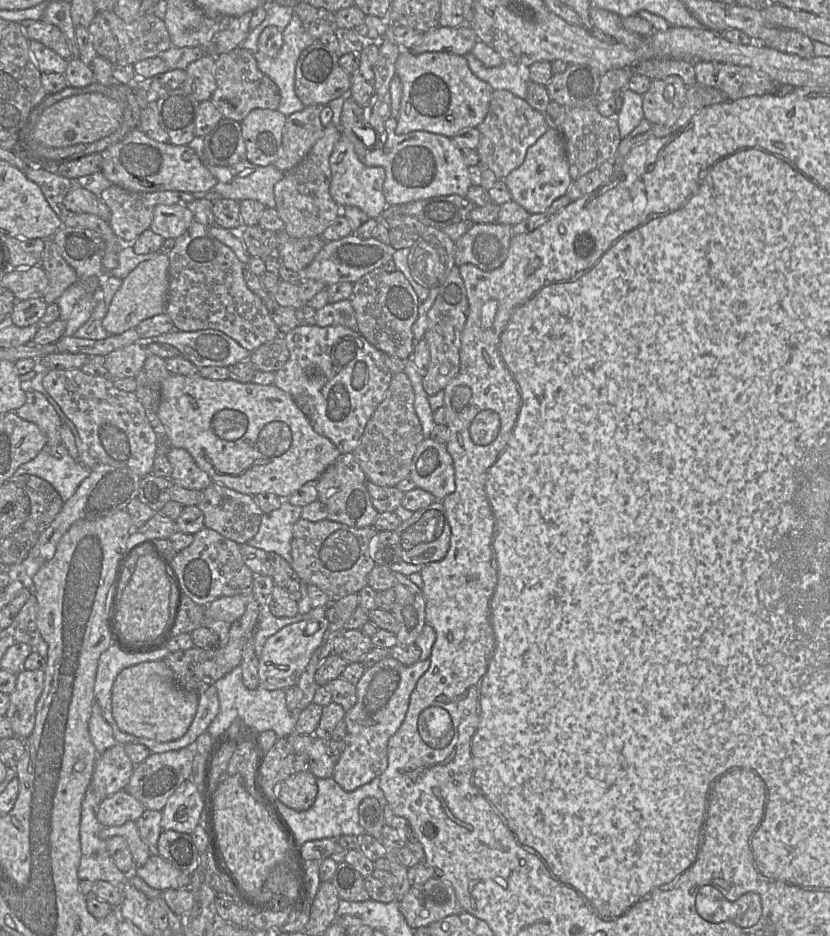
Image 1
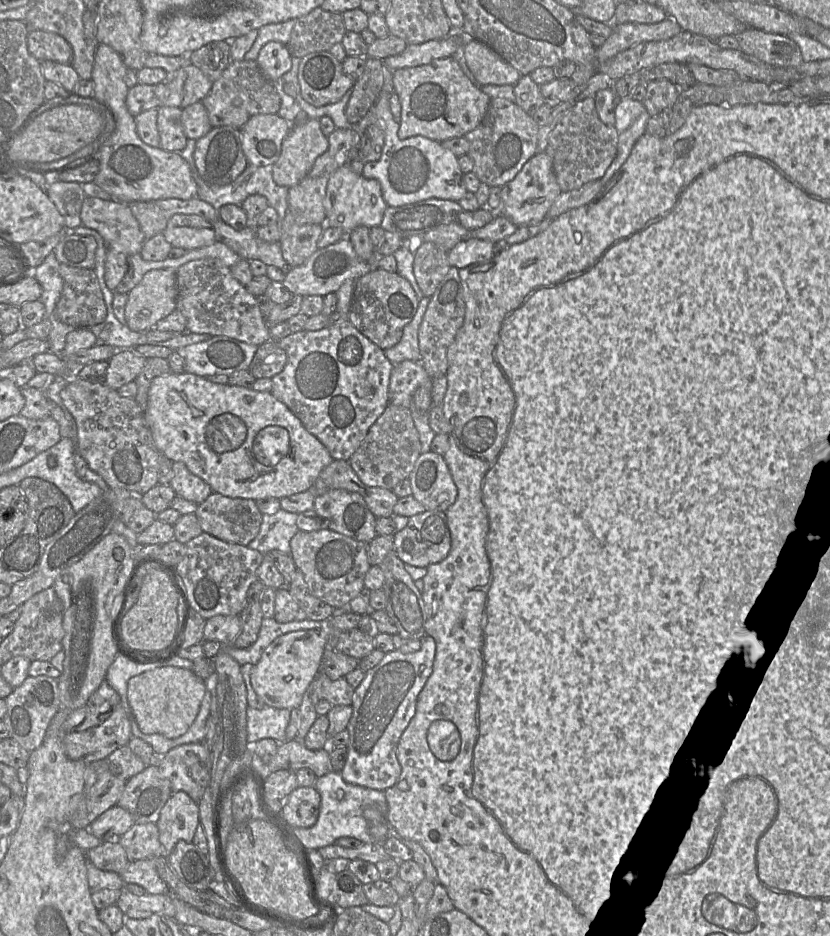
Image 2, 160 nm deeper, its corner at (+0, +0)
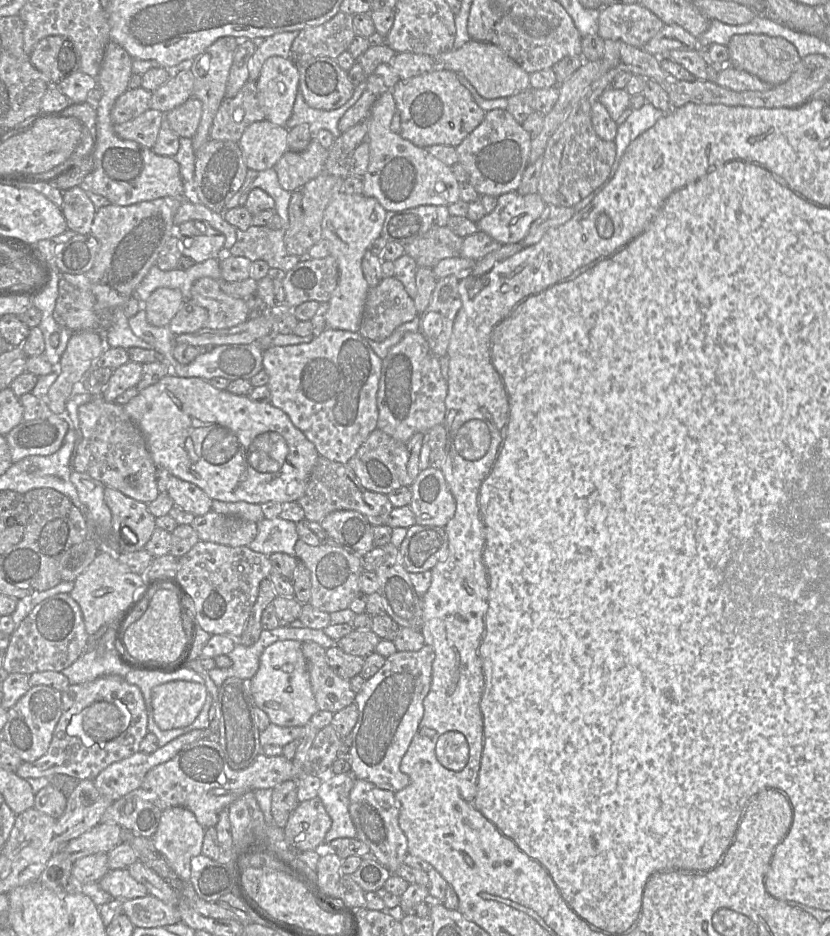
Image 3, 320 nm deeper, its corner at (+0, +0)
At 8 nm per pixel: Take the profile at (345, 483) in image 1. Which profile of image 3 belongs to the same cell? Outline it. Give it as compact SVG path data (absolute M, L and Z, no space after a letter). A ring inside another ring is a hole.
M337 510L321 522L332 543L363 558L374 547L373 526L361 513L354 510Z

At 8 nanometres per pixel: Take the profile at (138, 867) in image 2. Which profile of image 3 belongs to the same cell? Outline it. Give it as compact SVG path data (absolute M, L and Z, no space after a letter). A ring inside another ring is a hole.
M127 868L109 870L97 883L113 898L123 901L148 895L146 887L137 882Z

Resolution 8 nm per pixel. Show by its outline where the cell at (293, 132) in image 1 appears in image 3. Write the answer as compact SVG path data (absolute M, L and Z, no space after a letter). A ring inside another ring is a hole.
M315 137L303 151L287 150L274 166L280 185L289 192L299 189L324 170L327 158L328 150Z

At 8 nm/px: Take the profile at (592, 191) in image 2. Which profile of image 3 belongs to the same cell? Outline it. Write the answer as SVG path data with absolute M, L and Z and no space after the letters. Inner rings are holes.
M546 204L542 214L532 223L528 234L520 242L522 247L538 243L549 229L566 223L574 215L573 206L564 207Z

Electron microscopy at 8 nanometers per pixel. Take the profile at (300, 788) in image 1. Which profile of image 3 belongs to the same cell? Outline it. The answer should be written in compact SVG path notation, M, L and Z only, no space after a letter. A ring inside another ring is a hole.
M316 796L300 802L284 828L288 844L297 851L326 851L324 840L331 828L331 818L322 800Z

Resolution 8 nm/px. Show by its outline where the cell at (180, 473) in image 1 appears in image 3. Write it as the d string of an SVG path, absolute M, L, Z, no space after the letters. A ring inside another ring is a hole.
M171 476L167 493L174 505L195 516L201 516L212 510L212 499L194 483Z

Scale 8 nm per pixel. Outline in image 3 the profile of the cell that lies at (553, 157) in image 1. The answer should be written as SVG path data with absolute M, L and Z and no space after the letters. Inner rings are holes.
M517 191L497 197L497 205L476 222L478 230L500 244L521 242L532 223L542 214L546 203L536 192L521 195Z

